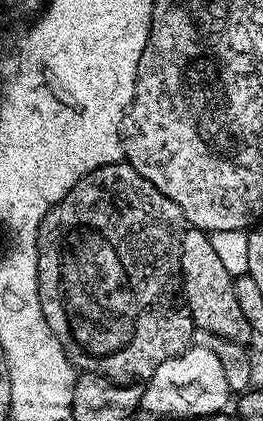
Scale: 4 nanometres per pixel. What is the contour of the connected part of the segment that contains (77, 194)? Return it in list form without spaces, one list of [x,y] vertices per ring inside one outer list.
[[[126,161],[110,163],[109,165],[96,166],[41,221],[39,226],[39,260],[37,261],[37,285],[39,286],[39,300],[41,301],[41,313],[53,329],[57,341],[65,349],[69,361],[80,372],[92,371],[98,375],[104,375],[115,383],[134,383],[150,380],[151,375],[165,361],[177,357],[182,351],[192,346],[191,334],[196,334],[197,328],[191,320],[191,310],[187,308],[187,301],[183,293],[183,270],[181,269],[181,249],[183,238],[188,229],[188,221],[183,216],[183,211],[177,205],[177,201],[169,201],[153,181],[145,181],[137,169],[133,169]]]

